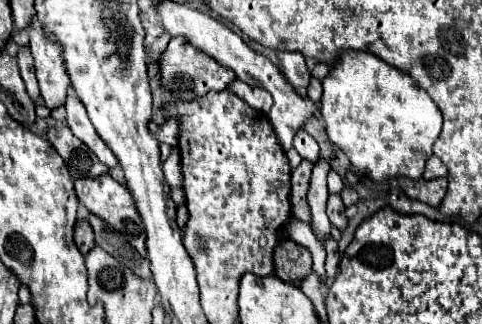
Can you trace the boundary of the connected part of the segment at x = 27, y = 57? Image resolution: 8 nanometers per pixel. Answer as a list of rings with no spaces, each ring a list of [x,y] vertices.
[[[19,49],[17,53],[17,59],[19,59],[19,69],[21,69],[21,77],[25,81],[25,87],[27,87],[27,93],[33,101],[39,99],[39,85],[37,85],[37,79],[35,79],[35,71],[33,71],[33,55],[29,49]]]

